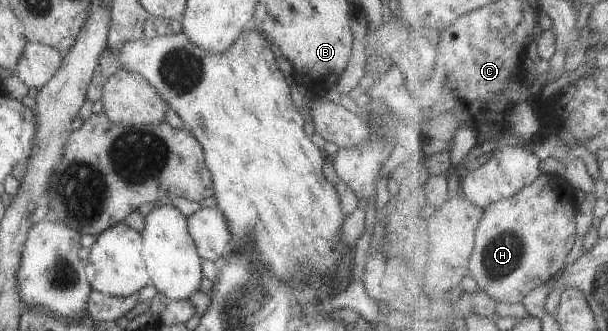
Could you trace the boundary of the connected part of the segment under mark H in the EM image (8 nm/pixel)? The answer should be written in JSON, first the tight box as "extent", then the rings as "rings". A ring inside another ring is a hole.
{"extent":[469,174,576,303],"rings":[[[542,174],[532,185],[522,188],[516,195],[501,199],[485,209],[475,237],[475,250],[469,268],[473,279],[494,301],[522,303],[524,297],[551,281],[565,266],[568,253],[576,243],[576,209],[572,184],[562,183],[558,174]]]}

